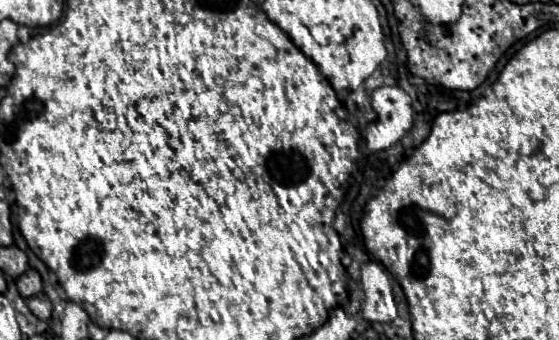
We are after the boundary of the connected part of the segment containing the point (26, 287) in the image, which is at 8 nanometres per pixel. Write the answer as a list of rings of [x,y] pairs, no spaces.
[[[28,269],[24,275],[20,275],[16,279],[16,285],[18,285],[18,291],[24,299],[36,297],[36,295],[42,293],[42,279],[40,279],[36,269]]]

